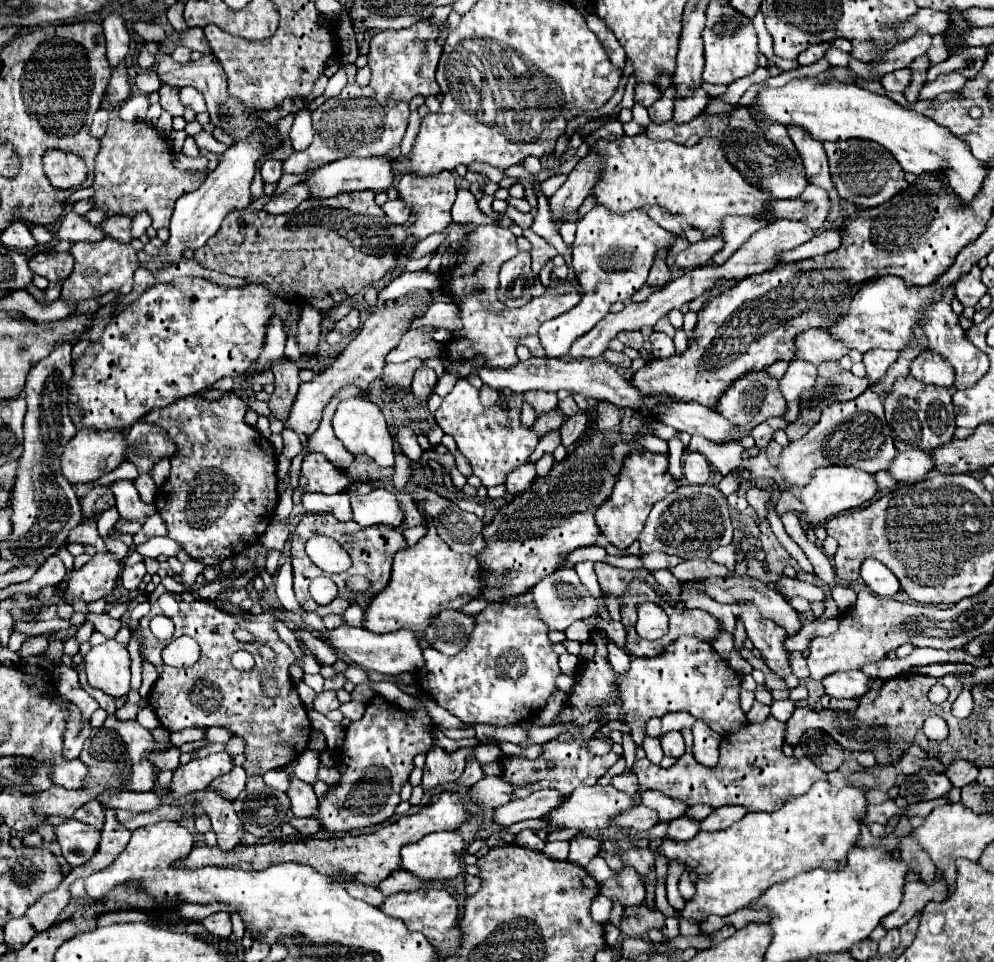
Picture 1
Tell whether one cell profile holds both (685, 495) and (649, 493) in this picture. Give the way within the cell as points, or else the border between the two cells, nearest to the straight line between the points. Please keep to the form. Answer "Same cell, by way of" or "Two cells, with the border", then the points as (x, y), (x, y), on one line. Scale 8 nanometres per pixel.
Two cells, with the border (638, 539), (653, 505), (673, 493), (673, 491), (676, 491), (677, 487), (680, 487), (680, 483)

